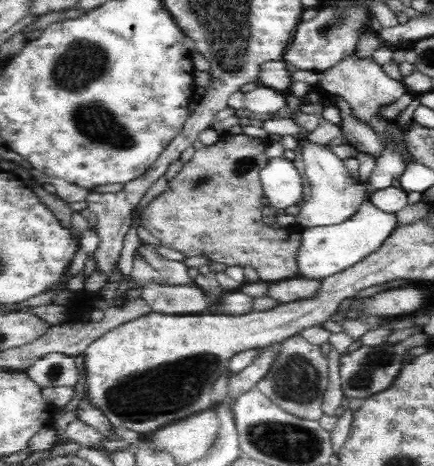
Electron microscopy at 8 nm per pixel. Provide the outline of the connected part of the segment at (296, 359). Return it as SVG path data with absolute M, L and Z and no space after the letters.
M300 332L293 333L281 344L282 353L270 371L257 383L257 388L276 406L302 419L319 420L322 416L322 397L328 385L329 369L325 349L310 344Z

